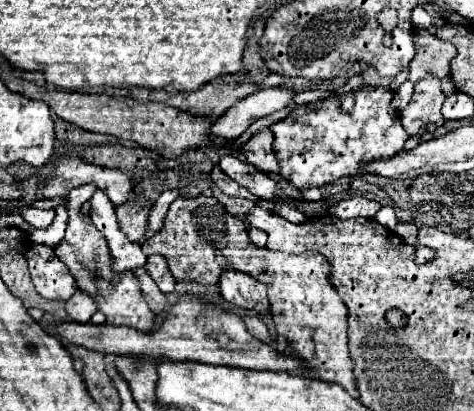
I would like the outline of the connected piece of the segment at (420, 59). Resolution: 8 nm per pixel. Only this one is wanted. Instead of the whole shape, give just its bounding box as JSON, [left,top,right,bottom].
[409,30,457,82]

